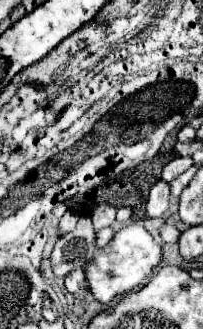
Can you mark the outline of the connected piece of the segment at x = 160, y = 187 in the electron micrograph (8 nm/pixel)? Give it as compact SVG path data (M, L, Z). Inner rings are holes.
M159 180L151 190L149 190L149 196L147 196L147 216L149 218L157 218L157 216L163 216L165 210L169 208L169 184Z

